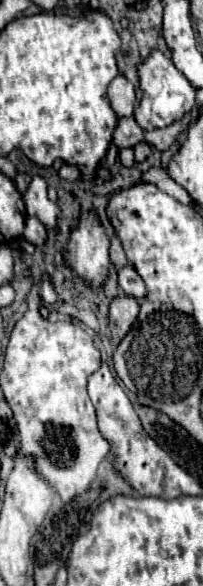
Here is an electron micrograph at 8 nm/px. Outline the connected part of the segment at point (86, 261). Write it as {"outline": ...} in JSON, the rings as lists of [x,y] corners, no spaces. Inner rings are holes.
{"outline":[[[86,213],[72,231],[64,259],[92,287],[104,283],[110,267],[108,237],[92,213]]]}

